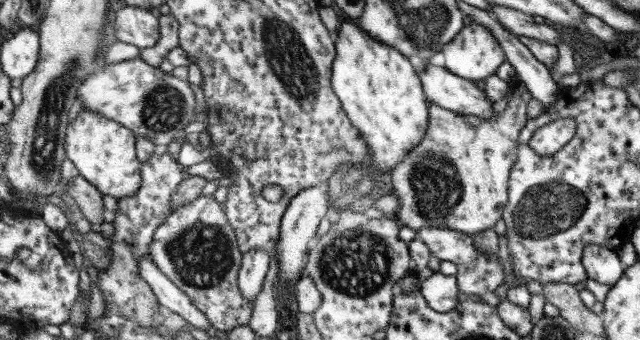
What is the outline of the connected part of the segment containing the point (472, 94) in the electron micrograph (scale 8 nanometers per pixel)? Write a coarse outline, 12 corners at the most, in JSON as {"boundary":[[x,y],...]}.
{"boundary":[[425,61],[428,102],[461,115],[496,118],[494,101],[472,80]]}

